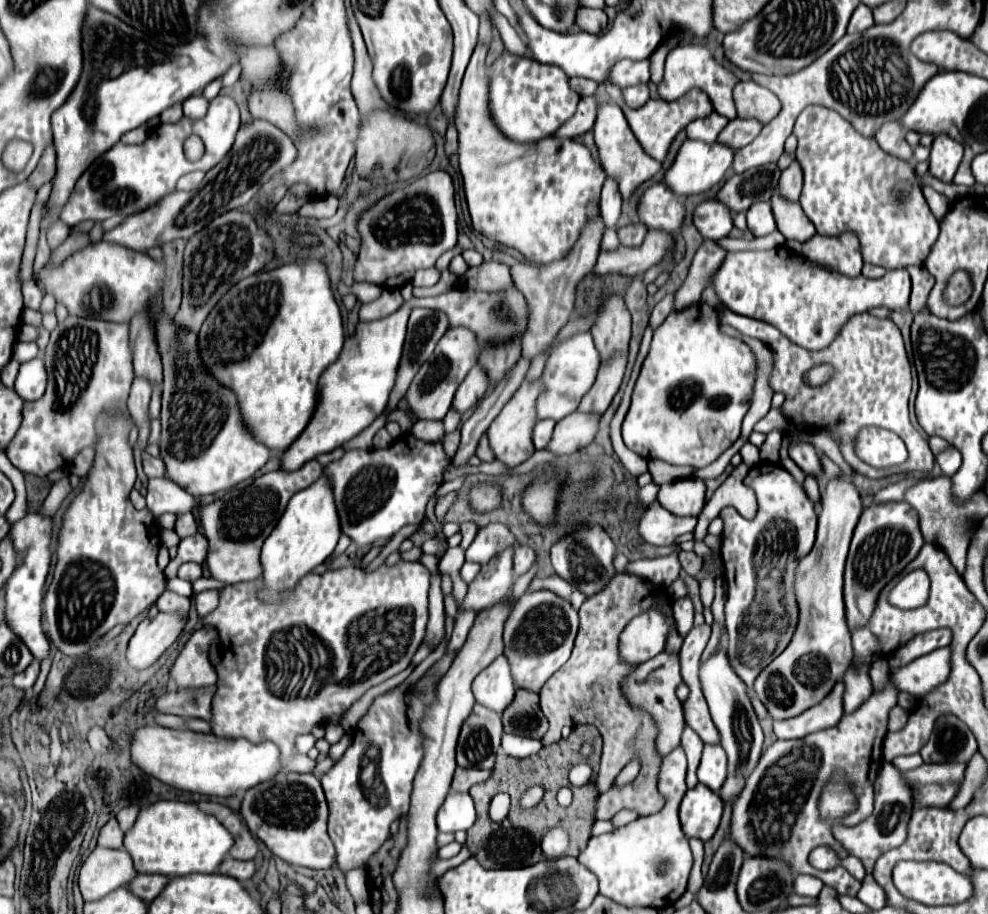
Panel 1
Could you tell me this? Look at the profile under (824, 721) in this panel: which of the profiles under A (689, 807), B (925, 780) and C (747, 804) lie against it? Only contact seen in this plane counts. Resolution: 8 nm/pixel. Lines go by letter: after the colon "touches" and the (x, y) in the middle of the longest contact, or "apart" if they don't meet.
A: apart
B: apart
C: touches (810, 732)

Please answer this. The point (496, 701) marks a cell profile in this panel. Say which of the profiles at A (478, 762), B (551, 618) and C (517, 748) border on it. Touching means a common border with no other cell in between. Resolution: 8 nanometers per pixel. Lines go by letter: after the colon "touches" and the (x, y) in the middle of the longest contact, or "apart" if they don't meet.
A: touches (489, 708)
B: touches (510, 670)
C: apart

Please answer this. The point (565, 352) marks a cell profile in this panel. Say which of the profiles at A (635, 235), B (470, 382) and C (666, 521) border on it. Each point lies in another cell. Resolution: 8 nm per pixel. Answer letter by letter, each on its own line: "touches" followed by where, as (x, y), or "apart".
A: apart
B: apart
C: apart

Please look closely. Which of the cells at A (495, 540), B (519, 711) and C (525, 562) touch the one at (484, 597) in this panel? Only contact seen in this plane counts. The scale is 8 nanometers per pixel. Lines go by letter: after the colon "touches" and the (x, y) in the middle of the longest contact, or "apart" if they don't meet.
A: touches (497, 555)
B: apart
C: touches (512, 563)

